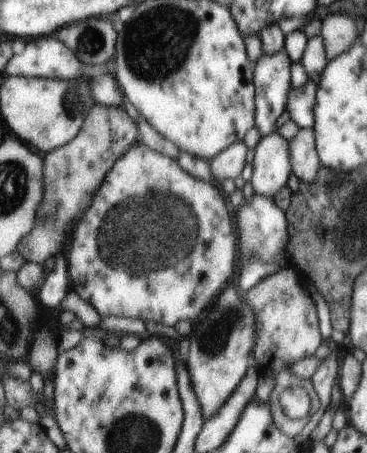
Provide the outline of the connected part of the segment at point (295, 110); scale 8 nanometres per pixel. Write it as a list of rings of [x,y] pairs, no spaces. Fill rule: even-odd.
[[[308,79],[308,83],[305,83],[305,87],[301,87],[301,89],[291,87],[286,111],[289,112],[295,124],[299,125],[299,128],[314,127],[313,109],[315,107],[317,88],[318,85],[315,85],[311,79]]]

